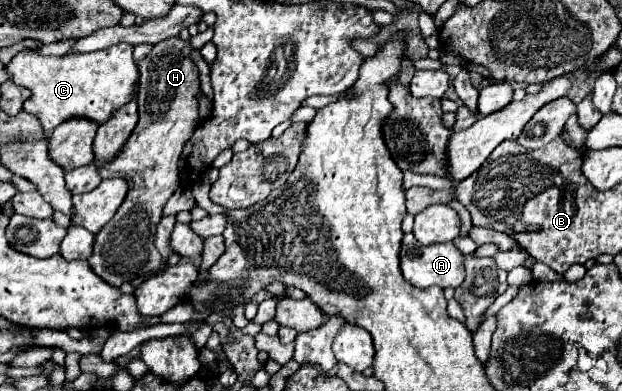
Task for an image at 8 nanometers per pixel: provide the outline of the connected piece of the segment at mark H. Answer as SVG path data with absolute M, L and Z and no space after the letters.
M168 38L166 42L158 42L154 50L138 64L140 70L140 94L138 94L138 124L128 136L124 148L114 156L112 162L106 162L106 166L98 166L100 176L104 176L104 170L114 171L110 176L120 176L126 178L130 184L128 196L114 214L114 218L96 234L94 240L94 254L90 256L88 264L92 270L106 280L112 286L120 286L122 282L132 282L136 276L142 276L146 272L152 272L162 266L162 256L154 248L154 234L156 226L162 218L162 208L170 200L170 196L178 188L178 154L182 152L182 146L186 138L190 138L194 126L200 124L198 116L198 102L196 102L196 92L200 90L198 86L198 68L190 60L190 42L180 40L180 38Z

